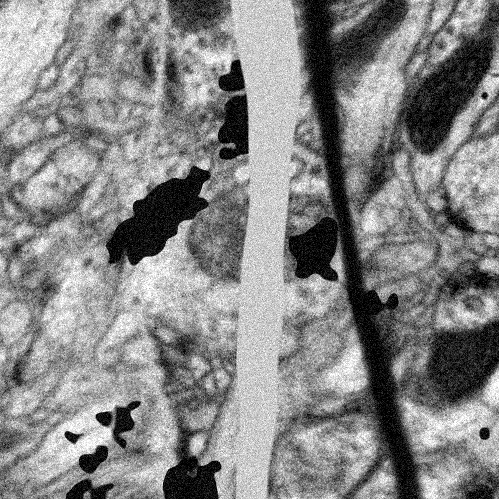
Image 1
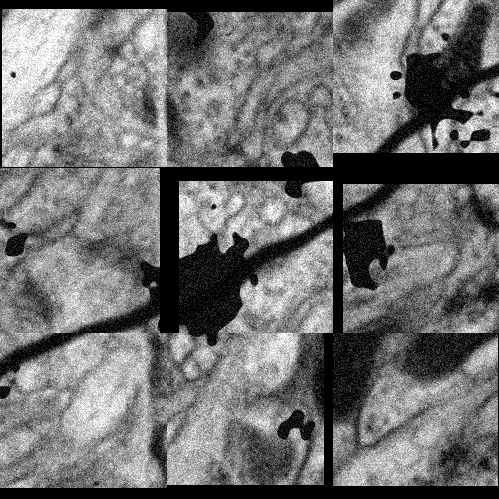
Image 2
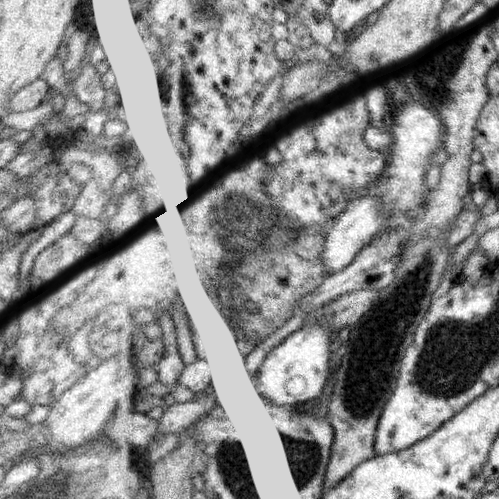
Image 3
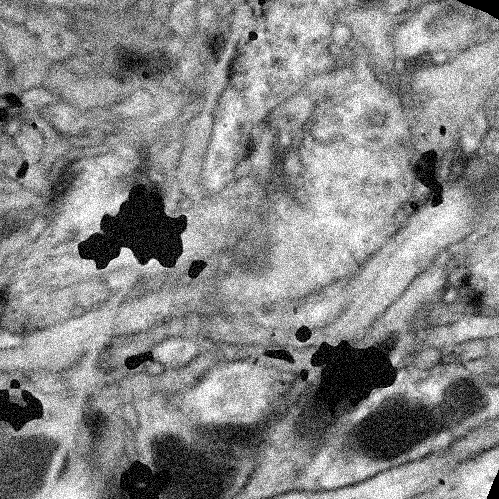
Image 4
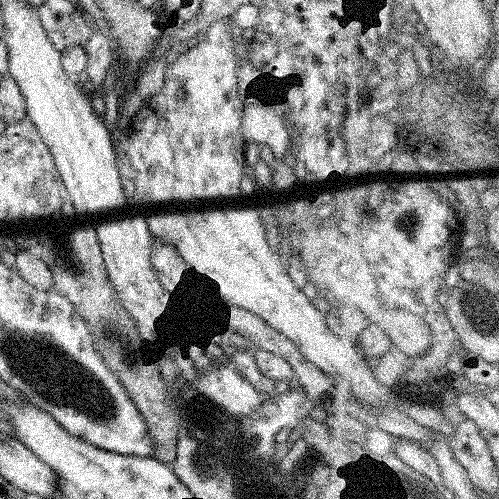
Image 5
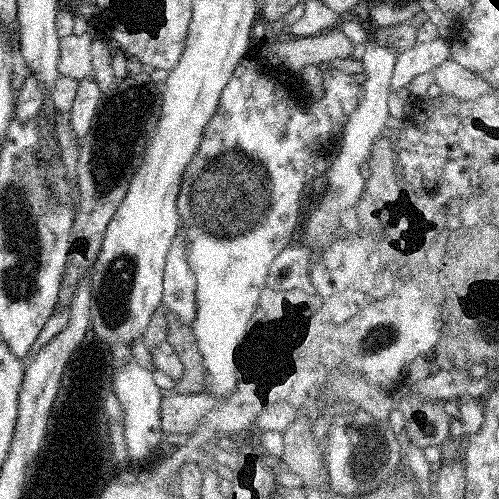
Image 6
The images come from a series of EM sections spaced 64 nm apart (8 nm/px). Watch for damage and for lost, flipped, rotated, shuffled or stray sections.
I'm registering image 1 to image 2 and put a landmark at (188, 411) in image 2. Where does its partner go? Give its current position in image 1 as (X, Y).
(215, 423)

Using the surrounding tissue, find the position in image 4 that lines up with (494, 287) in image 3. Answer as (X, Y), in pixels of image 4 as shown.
(444, 377)

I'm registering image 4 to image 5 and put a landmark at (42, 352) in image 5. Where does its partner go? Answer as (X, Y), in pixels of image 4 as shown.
(398, 419)

